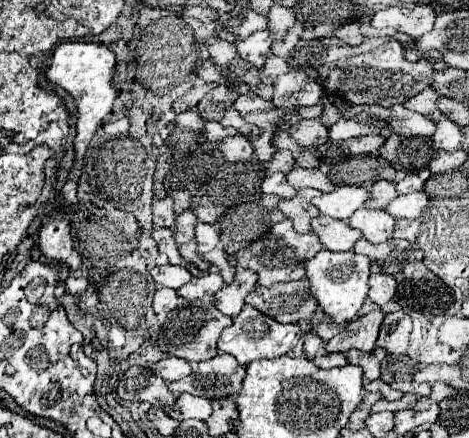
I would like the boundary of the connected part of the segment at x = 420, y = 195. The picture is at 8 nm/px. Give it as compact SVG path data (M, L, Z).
M424 191L398 195L390 205L386 207L386 213L394 219L416 219L428 205L428 195Z

